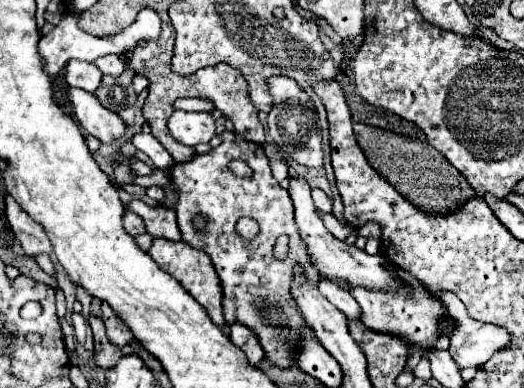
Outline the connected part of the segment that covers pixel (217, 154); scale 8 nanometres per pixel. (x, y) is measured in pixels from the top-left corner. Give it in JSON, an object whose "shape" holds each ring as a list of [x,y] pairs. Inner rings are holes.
{"shape":[[[233,131],[221,133],[223,143],[205,155],[195,155],[185,163],[177,163],[171,167],[169,175],[179,191],[177,203],[177,223],[183,235],[183,241],[191,247],[203,249],[219,275],[223,289],[223,315],[225,323],[241,323],[251,329],[265,357],[277,367],[293,367],[297,365],[297,341],[303,335],[311,335],[317,339],[315,331],[305,323],[301,311],[297,311],[297,303],[289,295],[289,287],[293,283],[295,269],[301,269],[309,283],[319,283],[321,273],[313,267],[313,259],[307,255],[305,243],[301,243],[301,235],[297,235],[297,223],[293,221],[293,203],[289,199],[287,189],[283,189],[269,167],[269,159],[261,145],[249,143],[241,139]],[[229,155],[235,155],[253,169],[249,179],[235,177],[229,169]],[[201,213],[207,217],[207,227],[203,233],[197,233],[191,219]],[[241,217],[251,217],[259,223],[259,235],[251,241],[237,237],[235,223]],[[279,235],[289,237],[289,253],[285,261],[277,261],[273,257],[273,245]]]}

